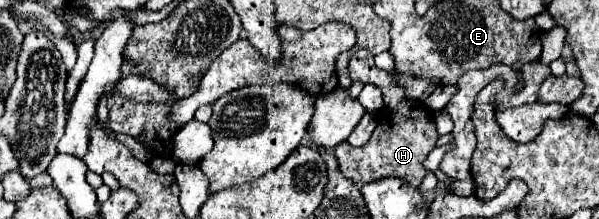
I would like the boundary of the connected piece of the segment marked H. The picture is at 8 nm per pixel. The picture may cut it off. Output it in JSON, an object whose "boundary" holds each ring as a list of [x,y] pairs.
{"boundary":[[[358,50],[350,58],[348,74],[352,76],[352,80],[360,80],[364,84],[368,82],[376,84],[384,94],[384,108],[378,112],[380,126],[376,126],[368,144],[354,148],[352,144],[342,142],[336,146],[336,158],[338,158],[340,172],[358,186],[364,182],[374,182],[380,178],[394,176],[418,188],[428,172],[424,168],[424,160],[430,154],[430,150],[436,148],[436,142],[440,136],[436,130],[432,112],[422,102],[406,96],[404,88],[398,84],[396,72],[386,72],[386,70],[376,68],[374,56],[368,50]]]}

